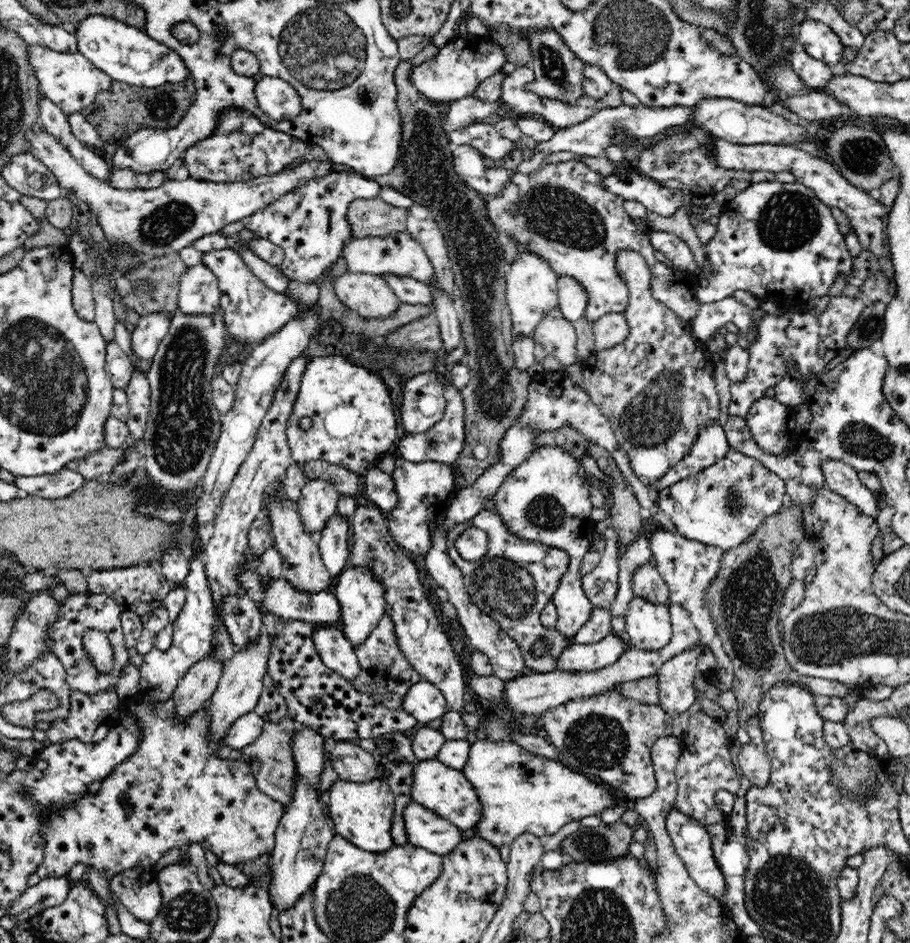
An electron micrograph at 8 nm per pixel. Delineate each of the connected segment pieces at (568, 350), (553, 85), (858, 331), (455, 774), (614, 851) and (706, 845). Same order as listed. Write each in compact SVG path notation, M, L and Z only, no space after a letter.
M560 308L551 311L538 323L533 340L540 344L548 355L555 356L566 368L578 362L576 332L570 321L560 313Z
M551 28L538 30L529 37L529 47L533 56L530 67L534 71L534 82L531 89L542 98L561 100L568 105L576 105L584 92L584 63L566 46L561 36Z
M887 299L868 303L858 322L854 323L854 328L848 332L846 348L852 349L853 352L870 349L876 340L881 340L886 310Z
M437 758L416 762L412 769L412 801L422 804L436 815L450 821L460 831L474 829L482 820L482 804L474 786L466 779L462 770L448 768Z
M601 824L596 828L580 827L577 832L566 836L560 850L567 853L571 861L578 863L600 864L618 860L630 855L633 835L641 827L626 824Z
M675 807L670 810L665 826L669 837L672 839L675 852L684 862L686 870L694 882L708 895L722 899L725 894L725 878L722 871L718 869L716 859L714 859L711 836L706 828L698 820L679 812Z

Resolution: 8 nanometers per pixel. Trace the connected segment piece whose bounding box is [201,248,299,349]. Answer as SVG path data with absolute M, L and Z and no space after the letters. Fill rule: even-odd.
M223 248L203 253L202 263L218 277L221 292L221 312L229 337L238 340L246 349L258 345L278 332L298 316L299 304L292 296L277 294L248 268L238 251Z

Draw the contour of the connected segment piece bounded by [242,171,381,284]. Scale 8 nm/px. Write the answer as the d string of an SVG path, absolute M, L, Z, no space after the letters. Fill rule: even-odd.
M332 171L326 176L318 176L318 178L308 180L306 184L300 184L292 192L286 192L276 202L264 206L264 208L254 212L252 216L248 216L242 221L245 228L255 232L258 237L265 238L284 249L285 258L280 269L289 279L310 284L310 282L319 280L325 268L330 267L340 258L344 244L350 242L351 228L347 219L349 204L354 199L378 197L380 187L374 179L356 173L356 171L342 171L341 173Z

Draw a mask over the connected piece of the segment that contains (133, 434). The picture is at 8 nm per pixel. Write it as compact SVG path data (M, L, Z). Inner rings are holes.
M133 372L132 380L125 390L129 399L129 414L124 420L130 431L129 437L142 440L148 420L151 389L145 372Z

